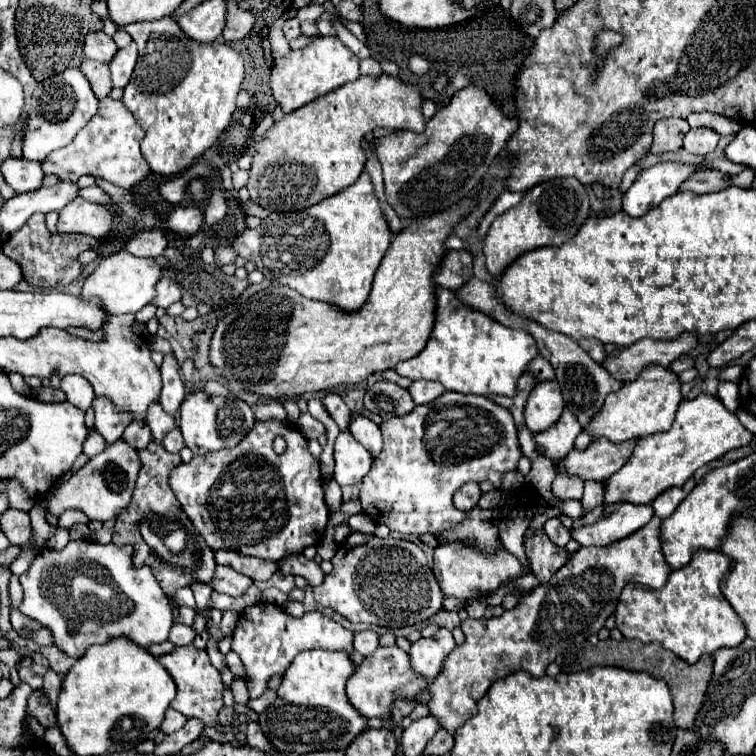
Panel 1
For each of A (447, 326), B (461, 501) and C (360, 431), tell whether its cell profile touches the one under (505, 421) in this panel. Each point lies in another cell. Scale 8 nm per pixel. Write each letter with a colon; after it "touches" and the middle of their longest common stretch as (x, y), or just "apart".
A: touches (468, 393)
B: touches (463, 484)
C: touches (382, 442)

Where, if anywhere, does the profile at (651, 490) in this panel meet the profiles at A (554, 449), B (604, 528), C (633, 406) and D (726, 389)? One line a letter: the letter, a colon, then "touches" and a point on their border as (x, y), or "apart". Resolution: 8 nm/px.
A: apart
B: touches (630, 502)
C: touches (666, 429)
D: touches (724, 405)

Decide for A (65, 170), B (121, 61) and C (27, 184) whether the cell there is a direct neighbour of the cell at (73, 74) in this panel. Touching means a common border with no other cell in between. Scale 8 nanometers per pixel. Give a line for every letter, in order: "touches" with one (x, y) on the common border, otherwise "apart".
A: touches (75, 134)
B: apart
C: touches (31, 160)

